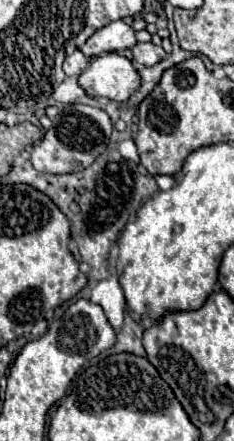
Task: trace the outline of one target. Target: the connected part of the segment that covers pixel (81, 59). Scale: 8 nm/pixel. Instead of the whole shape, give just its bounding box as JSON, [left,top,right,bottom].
[63,49,89,75]

